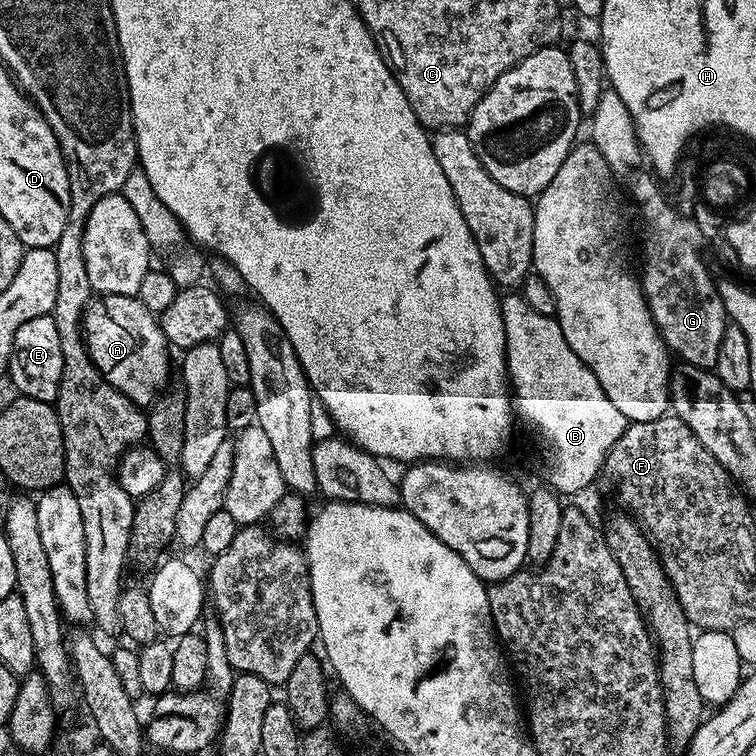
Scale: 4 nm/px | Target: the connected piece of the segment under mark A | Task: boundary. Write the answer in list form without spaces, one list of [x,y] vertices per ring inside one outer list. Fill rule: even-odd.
[[[97,295],[84,309],[82,331],[92,365],[102,373],[106,382],[110,382],[110,386],[114,386],[114,390],[130,398],[130,402],[134,402],[137,408],[144,410],[155,404],[161,393],[169,387],[167,386],[169,342],[160,329],[159,319],[137,297]]]

